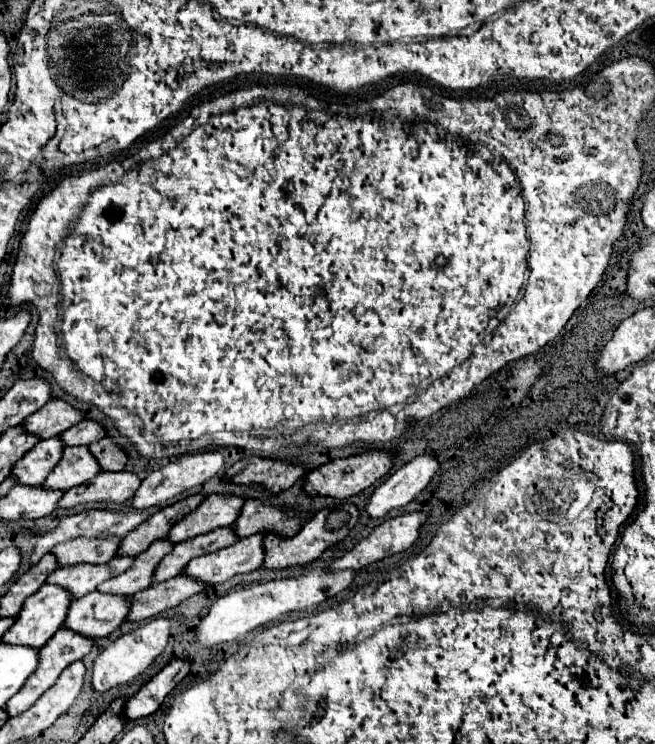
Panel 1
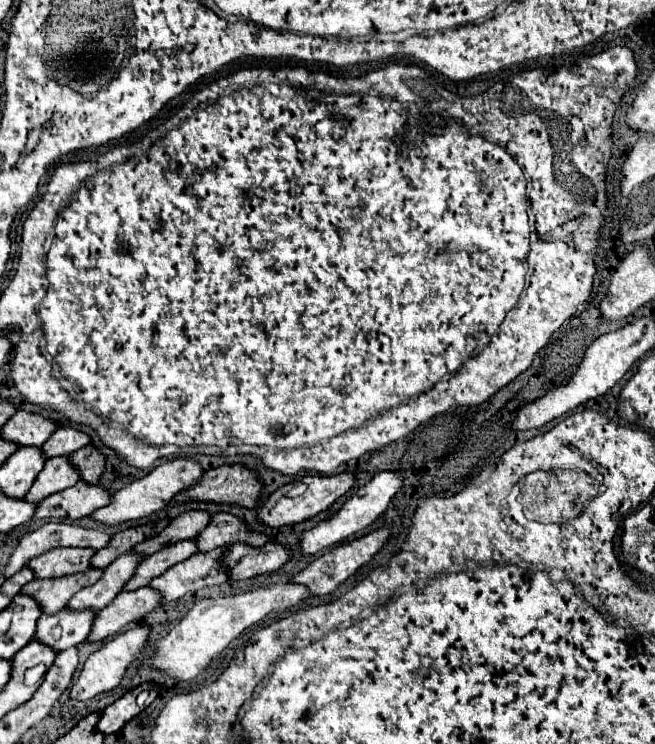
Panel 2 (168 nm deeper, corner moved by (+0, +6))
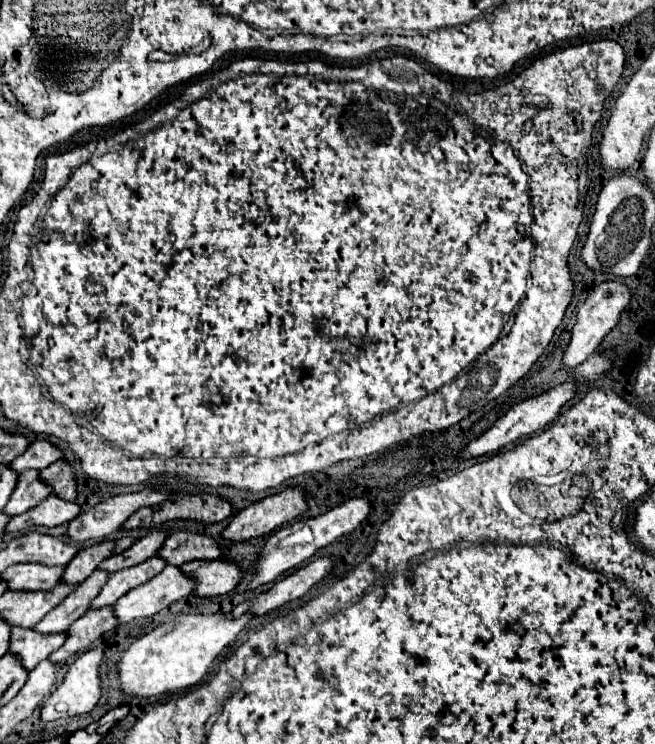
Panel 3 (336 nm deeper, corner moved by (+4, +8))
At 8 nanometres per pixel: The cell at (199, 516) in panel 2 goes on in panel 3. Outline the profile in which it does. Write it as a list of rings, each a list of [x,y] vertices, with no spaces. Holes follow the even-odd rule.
[[[150,532],[146,534],[144,538],[136,540],[128,550],[124,550],[122,554],[116,554],[116,556],[110,556],[106,560],[102,560],[102,564],[98,566],[98,570],[104,570],[104,572],[118,572],[118,570],[124,570],[124,568],[130,568],[130,566],[136,566],[152,556],[156,556],[158,552],[158,546],[166,540],[166,532]]]

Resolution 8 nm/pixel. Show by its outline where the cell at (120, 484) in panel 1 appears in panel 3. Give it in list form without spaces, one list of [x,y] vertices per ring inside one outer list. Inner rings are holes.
[[[50,494],[36,508],[28,510],[20,516],[10,518],[4,532],[16,532],[16,530],[24,530],[24,528],[30,528],[30,526],[54,528],[54,526],[60,526],[64,522],[70,522],[78,514],[80,514],[80,508],[78,508],[76,502],[64,502],[58,496]]]

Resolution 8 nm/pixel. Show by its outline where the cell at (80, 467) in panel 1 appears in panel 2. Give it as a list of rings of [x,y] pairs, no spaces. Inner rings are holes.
[[[58,456],[50,458],[44,466],[44,470],[36,476],[36,482],[26,494],[28,502],[38,502],[44,500],[46,496],[60,492],[64,488],[70,488],[74,482],[80,480],[80,472],[76,466],[72,466],[70,456]]]

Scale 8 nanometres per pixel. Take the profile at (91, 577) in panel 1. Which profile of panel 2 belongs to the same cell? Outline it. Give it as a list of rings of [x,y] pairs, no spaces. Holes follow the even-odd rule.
[[[88,568],[88,570],[84,570],[80,574],[72,574],[72,576],[42,578],[42,580],[34,578],[32,582],[28,582],[22,588],[22,592],[34,594],[34,598],[40,602],[40,606],[44,606],[44,612],[54,614],[56,610],[62,610],[78,590],[100,580],[102,574],[104,574],[104,570],[100,570],[100,568]]]

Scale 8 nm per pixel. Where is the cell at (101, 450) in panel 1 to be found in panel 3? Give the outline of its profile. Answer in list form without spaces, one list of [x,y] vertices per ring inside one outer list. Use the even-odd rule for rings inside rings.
[[[58,460],[56,464],[50,464],[40,472],[40,480],[46,482],[58,498],[70,502],[76,498],[76,482],[72,474],[74,474],[74,468],[68,462]]]

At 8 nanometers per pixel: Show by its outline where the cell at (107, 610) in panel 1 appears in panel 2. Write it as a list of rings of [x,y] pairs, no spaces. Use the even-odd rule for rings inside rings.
[[[68,606],[56,614],[42,614],[36,640],[42,640],[58,652],[78,646],[88,638],[94,618],[96,610],[68,610]]]

